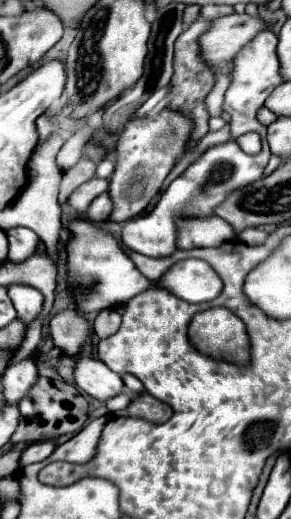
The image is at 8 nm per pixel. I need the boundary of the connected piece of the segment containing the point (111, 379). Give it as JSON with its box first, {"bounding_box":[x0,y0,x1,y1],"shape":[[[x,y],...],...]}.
{"bounding_box":[75,355,125,403],"shape":[[[85,355],[77,359],[75,381],[77,381],[77,387],[81,387],[93,399],[103,403],[119,395],[121,391],[125,391],[125,385],[115,371],[111,371],[103,361],[85,357]]]}

